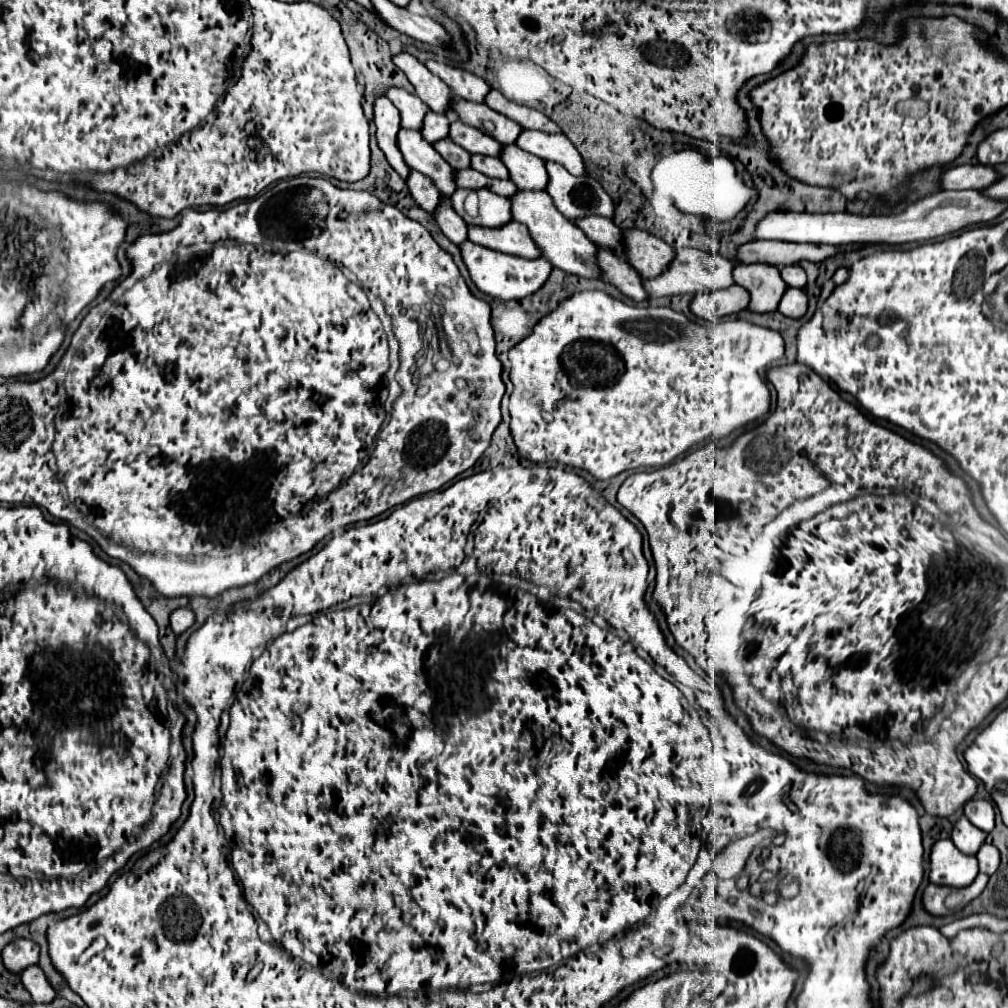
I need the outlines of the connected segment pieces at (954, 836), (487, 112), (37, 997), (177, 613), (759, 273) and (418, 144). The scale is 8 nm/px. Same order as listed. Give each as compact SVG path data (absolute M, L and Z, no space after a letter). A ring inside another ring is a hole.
M961 816L951 832L951 840L953 844L965 852L965 854L975 854L979 850L979 846L985 842L985 832L979 830L977 826L973 826L965 816Z
M453 98L451 110L461 122L479 128L481 132L493 136L501 144L513 144L519 132L523 130L517 122L505 118L503 114L497 114L483 102L461 102L461 98Z
M29 966L19 976L21 976L23 986L31 994L33 1002L43 1002L45 1004L45 1002L51 1002L57 996L39 966Z
M177 608L177 610L173 610L169 622L171 622L171 630L175 634L181 634L195 622L195 614L189 608Z
M737 264L733 268L733 280L749 292L749 310L753 312L777 310L777 304L787 288L777 266L771 264Z
M401 128L397 134L397 148L401 150L405 164L427 178L433 180L433 184L447 196L455 192L453 182L453 168L441 158L441 154L423 140L419 130L405 130Z

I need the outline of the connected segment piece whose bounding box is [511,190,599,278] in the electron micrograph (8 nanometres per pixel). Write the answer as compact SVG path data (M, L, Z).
M519 190L511 198L511 210L513 210L513 220L529 228L529 234L533 242L539 246L541 256L549 260L555 268L583 278L599 278L599 268L595 264L595 254L597 254L595 244L589 242L589 238L553 206L553 200L545 190Z

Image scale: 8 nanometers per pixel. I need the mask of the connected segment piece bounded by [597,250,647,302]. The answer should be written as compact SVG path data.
M599 250L597 264L601 266L601 280L619 288L625 296L641 302L647 298L645 290L641 288L641 276L625 264L619 256L609 254L609 250Z

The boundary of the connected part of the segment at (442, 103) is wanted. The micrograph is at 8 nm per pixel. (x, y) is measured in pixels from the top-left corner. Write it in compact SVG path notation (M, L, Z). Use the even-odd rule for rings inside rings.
M401 52L393 56L393 64L405 72L405 76L409 78L409 82L415 86L417 96L435 112L445 114L449 110L449 100L453 98L449 88L441 82L441 78L437 78L435 74L431 74L415 56Z

